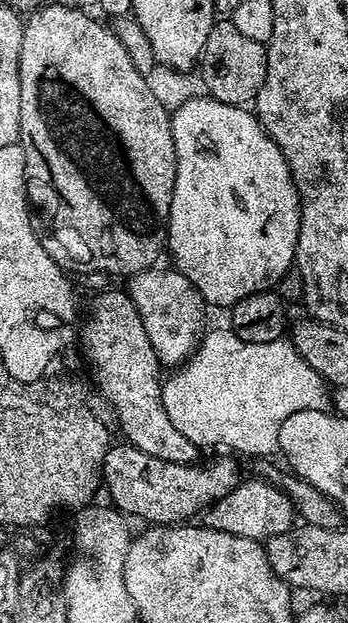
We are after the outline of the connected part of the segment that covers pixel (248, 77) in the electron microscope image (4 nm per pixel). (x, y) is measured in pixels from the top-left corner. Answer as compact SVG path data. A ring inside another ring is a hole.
M222 19L214 23L211 34L207 34L207 42L203 45L199 61L200 72L201 80L205 83L204 91L214 100L238 106L252 105L267 78L266 45L251 42L239 34L232 19Z

